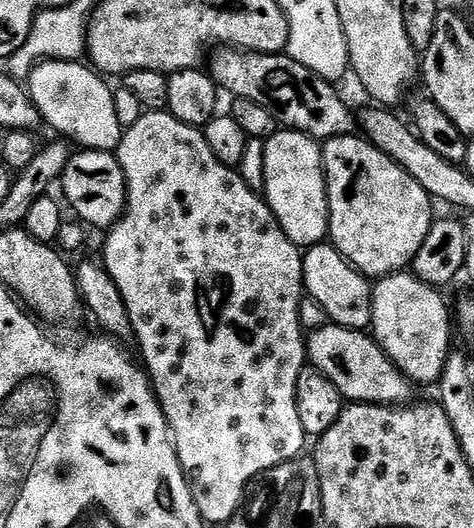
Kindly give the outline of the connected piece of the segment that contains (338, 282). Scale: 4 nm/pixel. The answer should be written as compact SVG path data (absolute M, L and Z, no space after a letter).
M324 242L306 249L303 258L303 286L306 295L310 299L312 296L327 311L326 319L330 323L356 330L371 328L372 285L368 277L362 272L356 272L330 243Z

